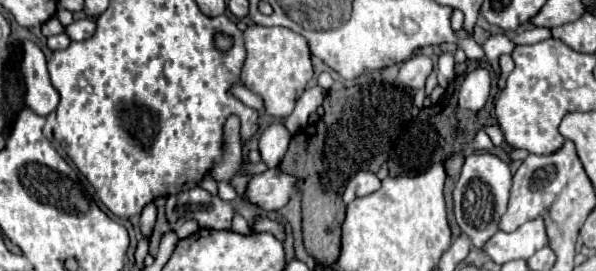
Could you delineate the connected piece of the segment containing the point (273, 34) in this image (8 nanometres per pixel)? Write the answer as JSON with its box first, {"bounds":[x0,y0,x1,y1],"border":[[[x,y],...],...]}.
{"bounds":[241,24,313,118],"border":[[[257,24],[249,26],[243,32],[243,38],[247,58],[241,70],[241,84],[263,98],[265,114],[275,118],[287,118],[293,112],[297,98],[303,94],[309,78],[313,76],[313,64],[307,40],[289,28],[281,26],[267,28]]]}

